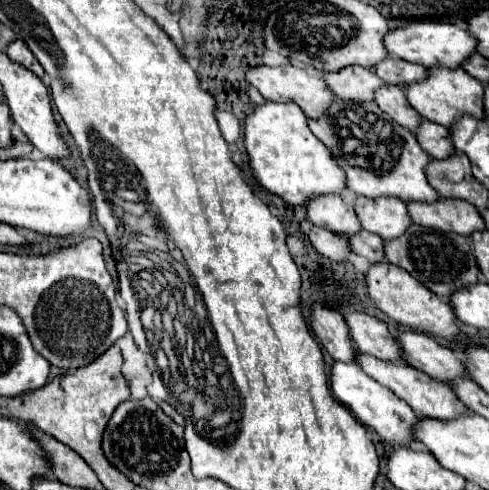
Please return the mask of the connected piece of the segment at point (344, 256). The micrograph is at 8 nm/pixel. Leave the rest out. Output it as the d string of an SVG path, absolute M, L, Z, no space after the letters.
M302 220L302 232L304 232L304 236L312 242L312 246L314 246L320 254L324 254L326 258L330 258L330 260L334 260L334 262L344 262L344 260L348 260L348 254L350 254L352 250L348 248L346 238L340 238L338 234L328 232L328 230L324 230L324 228L318 228L318 226L314 226L314 224L308 222L308 220Z

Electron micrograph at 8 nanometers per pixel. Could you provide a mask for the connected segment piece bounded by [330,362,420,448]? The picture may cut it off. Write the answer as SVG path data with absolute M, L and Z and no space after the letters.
M336 362L332 368L330 380L332 380L334 396L342 404L346 404L364 426L372 426L378 432L378 436L382 436L386 442L396 442L398 446L404 446L404 448L416 442L416 436L412 438L412 424L416 424L420 416L416 416L412 408L408 408L408 404L404 404L404 400L400 400L392 390L384 388L382 384L376 384L376 380L364 374L360 366Z

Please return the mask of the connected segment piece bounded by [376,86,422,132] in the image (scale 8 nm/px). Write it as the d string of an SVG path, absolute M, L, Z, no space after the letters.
M382 86L376 90L376 102L394 122L402 124L410 132L414 132L420 126L420 114L408 104L408 98L404 96L404 90L400 86Z

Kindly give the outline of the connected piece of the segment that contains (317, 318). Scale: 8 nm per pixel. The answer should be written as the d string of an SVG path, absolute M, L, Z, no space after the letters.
M314 304L312 330L334 360L356 362L356 346L352 344L352 336L348 336L348 324L344 324L340 312Z

